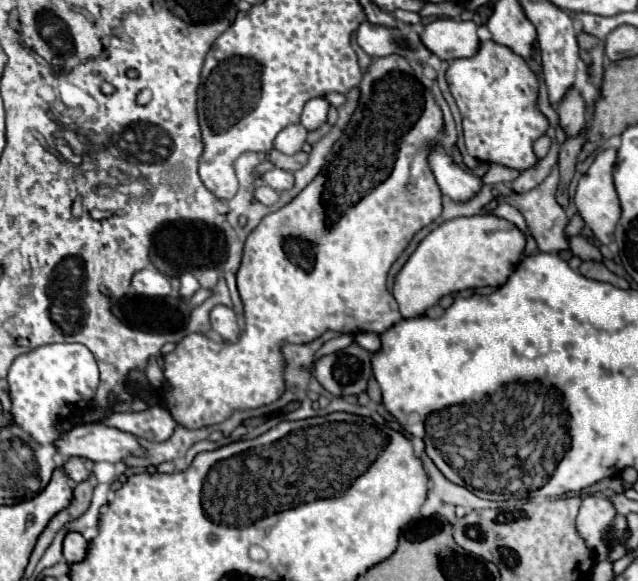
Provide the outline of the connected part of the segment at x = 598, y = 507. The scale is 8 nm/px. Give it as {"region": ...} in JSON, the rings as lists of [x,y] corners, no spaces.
{"region":[[[592,495],[582,499],[582,507],[580,507],[580,513],[578,513],[578,519],[576,519],[578,533],[588,541],[588,547],[598,555],[598,561],[604,561],[610,545],[614,545],[614,543],[606,543],[604,541],[604,529],[612,523],[614,515],[616,515],[616,511],[614,511],[610,499],[606,499],[606,497],[592,497]]]}

